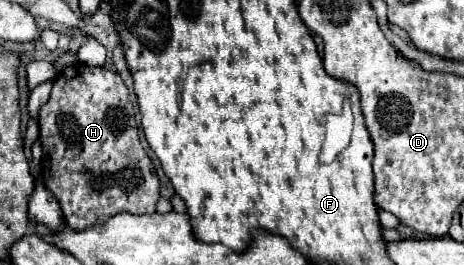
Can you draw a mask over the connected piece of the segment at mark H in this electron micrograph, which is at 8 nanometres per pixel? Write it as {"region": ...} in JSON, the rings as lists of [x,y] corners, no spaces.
{"region":[[[77,63],[77,65],[71,65],[67,67],[55,81],[53,85],[53,91],[51,91],[51,97],[49,101],[41,107],[39,111],[39,141],[41,141],[41,147],[43,147],[43,161],[41,161],[41,179],[45,183],[45,187],[57,197],[59,205],[61,205],[61,211],[63,211],[63,217],[67,221],[67,225],[75,231],[83,231],[83,229],[89,229],[93,225],[103,225],[105,219],[111,219],[115,217],[117,213],[131,213],[131,215],[151,215],[155,213],[155,205],[157,201],[161,199],[161,193],[159,193],[159,179],[157,175],[153,175],[155,167],[153,167],[153,161],[149,159],[149,155],[145,153],[145,149],[141,147],[141,141],[139,141],[139,131],[137,131],[137,123],[135,123],[135,111],[133,111],[133,105],[129,101],[129,93],[127,93],[127,87],[123,85],[121,77],[117,71],[111,71],[111,69],[105,69],[105,67],[89,67],[89,65],[83,65],[83,63]]]}

